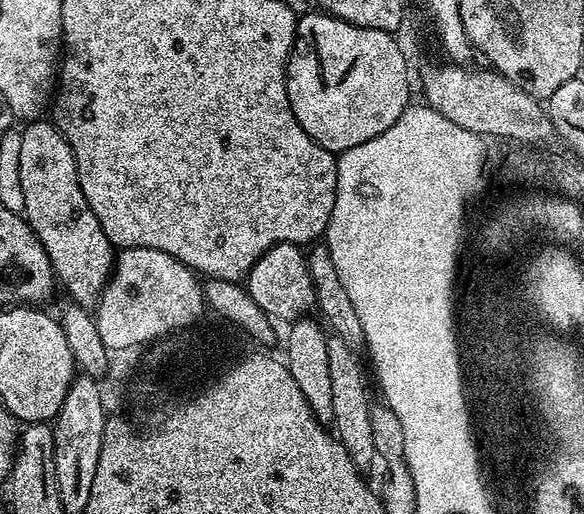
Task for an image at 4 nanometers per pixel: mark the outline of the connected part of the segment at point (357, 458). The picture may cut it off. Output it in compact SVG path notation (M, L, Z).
M331 335L327 338L329 351L329 383L333 383L333 422L334 436L349 451L353 463L361 471L367 471L377 461L373 443L373 430L370 423L372 398L367 398L367 381L363 378L363 365L359 362L360 354L341 340Z

